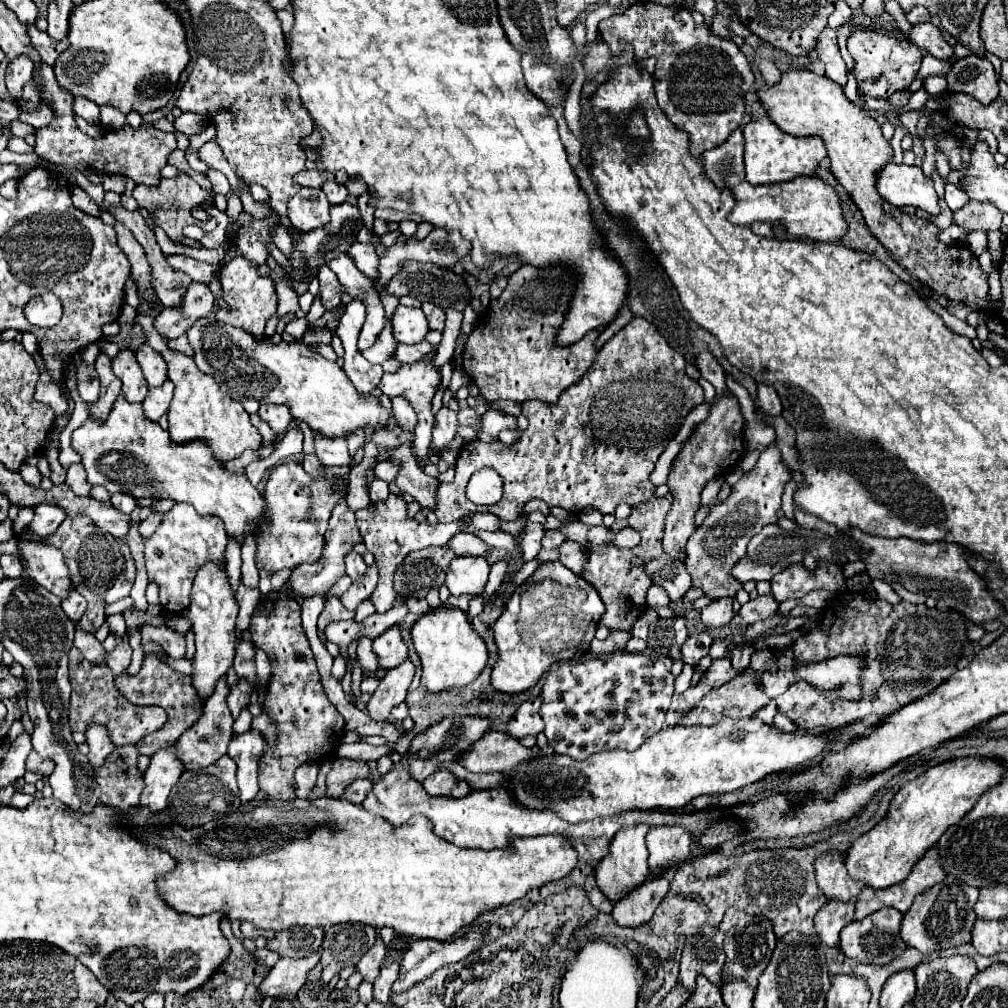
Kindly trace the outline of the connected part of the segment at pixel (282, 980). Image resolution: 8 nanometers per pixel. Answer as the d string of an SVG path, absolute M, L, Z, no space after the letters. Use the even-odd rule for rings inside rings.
M313 954L303 960L295 958L279 958L277 964L267 974L265 982L259 986L261 1000L267 996L281 996L281 994L297 994L299 988L305 984L305 968L307 972L319 962L319 954Z

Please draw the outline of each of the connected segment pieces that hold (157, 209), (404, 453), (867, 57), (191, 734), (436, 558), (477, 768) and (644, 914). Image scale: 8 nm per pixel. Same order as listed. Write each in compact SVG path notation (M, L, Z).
M179 172L179 176L173 178L173 180L163 178L159 186L135 186L135 192L133 192L133 194L135 194L135 200L137 200L137 204L139 204L141 208L145 208L145 210L149 210L149 212L155 214L157 224L167 232L167 236L169 236L175 244L182 243L182 229L183 226L187 226L187 224L198 225L206 233L212 232L217 227L215 218L210 218L206 222L200 222L191 216L191 210L193 210L195 206L199 206L201 202L209 200L211 196L209 196L195 180L191 180L185 172Z
M401 444L399 448L389 450L389 460L399 466L395 484L401 492L411 494L423 508L435 510L435 490L439 480L429 478L419 466L411 452L411 444Z
M857 30L855 34L851 34L847 40L847 50L855 58L853 74L857 76L859 88L873 98L889 98L891 94L909 88L923 60L921 50L915 44L911 44L907 38L897 40L897 38L891 38L879 32L867 32L867 30Z
M227 676L219 678L211 698L207 698L207 702L203 706L203 716L179 738L179 742L177 742L177 756L185 764L185 770L205 768L211 762L219 760L227 752L229 740L233 736L233 728L231 728L233 726L233 718L231 718L231 712L227 708L227 702L225 702L229 692L231 692L231 686L227 684Z
M431 546L409 554L395 572L397 594L401 598L425 598L431 588L441 588L453 558L457 554L447 546Z
M493 730L469 748L461 764L469 772L511 772L519 762L529 762L531 758L539 758L539 754L545 754L539 746L527 748L519 738Z
M665 876L649 878L647 882L643 882L643 886L633 890L629 896L615 902L613 912L611 912L615 922L627 928L637 928L649 922L655 908L667 894L667 890L669 890L669 878Z

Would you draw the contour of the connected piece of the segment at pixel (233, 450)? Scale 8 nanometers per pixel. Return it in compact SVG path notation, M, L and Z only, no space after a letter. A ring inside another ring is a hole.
M148 313L136 316L134 324L140 324L144 331L148 331L147 344L163 354L163 358L169 366L169 380L175 384L175 394L173 394L169 414L167 414L169 416L171 440L181 444L181 442L201 438L211 448L215 458L219 458L223 462L241 456L247 448L257 450L261 446L261 434L249 422L249 414L245 412L245 408L239 402L227 398L227 394L223 394L219 390L219 386L215 386L215 380L211 376L203 374L195 366L191 356L169 350L165 339L155 330L153 321L154 316Z

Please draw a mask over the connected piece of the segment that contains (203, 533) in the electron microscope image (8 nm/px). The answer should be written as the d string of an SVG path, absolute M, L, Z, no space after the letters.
M175 504L165 516L151 538L143 538L145 566L149 582L159 586L161 602L181 602L181 608L189 606L189 592L193 586L195 572L209 560L223 560L227 546L227 532L219 518L203 518L195 508L187 504Z

